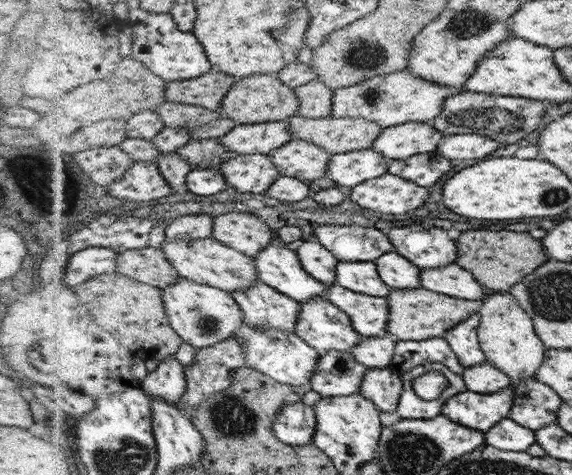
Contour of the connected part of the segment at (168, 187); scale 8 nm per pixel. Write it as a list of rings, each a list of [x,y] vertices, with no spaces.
[[[158,161],[137,162],[125,175],[110,185],[114,191],[114,198],[142,203],[156,203],[164,196],[174,195],[175,188],[166,180],[162,174]]]

